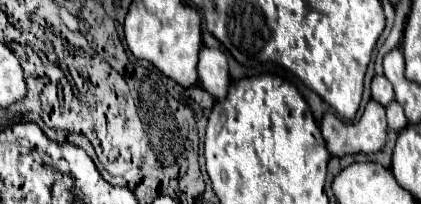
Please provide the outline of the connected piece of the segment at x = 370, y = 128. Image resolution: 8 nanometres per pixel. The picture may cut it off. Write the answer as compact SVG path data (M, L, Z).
M372 99L360 121L354 123L346 123L332 113L324 113L320 131L330 155L344 157L354 153L376 153L386 143L386 113L384 107Z

